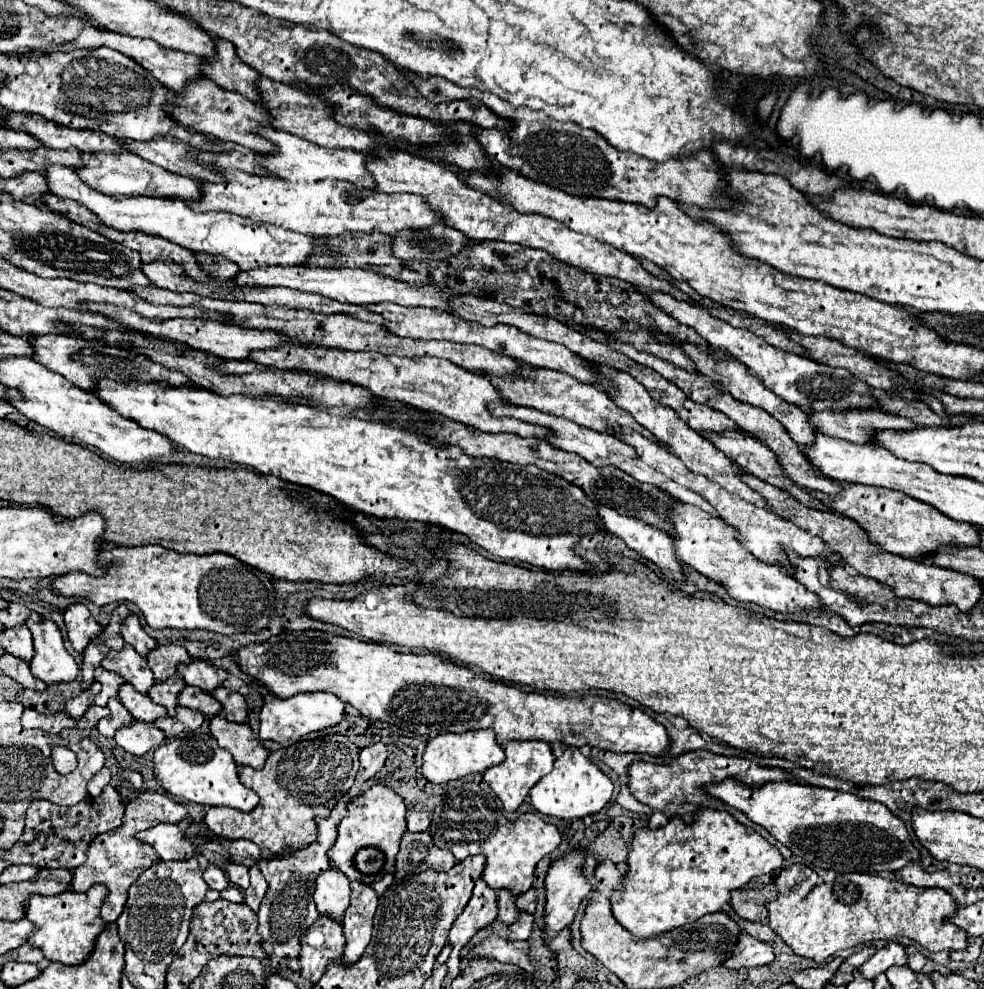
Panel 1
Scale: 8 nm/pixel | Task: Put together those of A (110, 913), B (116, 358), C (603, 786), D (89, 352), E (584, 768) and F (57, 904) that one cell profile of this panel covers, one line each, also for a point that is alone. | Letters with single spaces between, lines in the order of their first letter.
A
B D
C E
F

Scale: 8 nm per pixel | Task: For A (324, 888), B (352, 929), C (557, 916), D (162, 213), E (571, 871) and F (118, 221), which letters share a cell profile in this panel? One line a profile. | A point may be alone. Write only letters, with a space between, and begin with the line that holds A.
A
B
C E
D F

